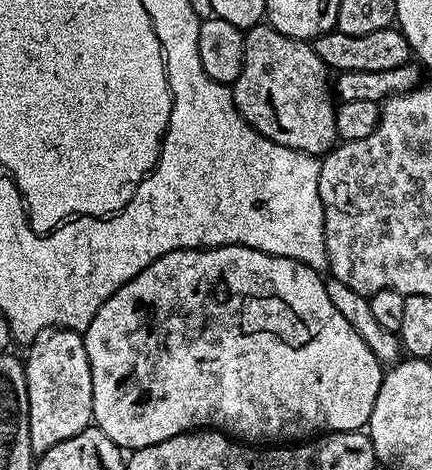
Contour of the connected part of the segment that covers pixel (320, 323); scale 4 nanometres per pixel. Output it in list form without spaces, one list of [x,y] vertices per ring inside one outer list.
[[[223,245],[217,249],[179,249],[162,255],[162,259],[154,259],[154,263],[150,263],[150,267],[146,267],[141,273],[134,275],[134,279],[130,279],[130,283],[126,283],[113,297],[106,299],[106,303],[102,303],[102,307],[98,307],[98,315],[94,315],[90,327],[83,330],[82,336],[86,355],[90,359],[92,420],[95,428],[102,430],[115,445],[120,446],[121,450],[124,451],[150,447],[154,443],[162,443],[174,435],[182,435],[189,431],[219,431],[241,443],[300,443],[305,439],[312,439],[317,435],[326,433],[360,431],[367,426],[370,415],[374,411],[374,399],[378,399],[378,387],[382,387],[382,379],[386,372],[385,366],[375,357],[374,352],[370,351],[370,347],[363,342],[361,335],[358,335],[354,327],[346,321],[345,316],[330,303],[330,298],[326,293],[325,278],[317,270],[289,257],[275,257],[269,253],[254,251],[250,247],[242,247],[241,245]]]

